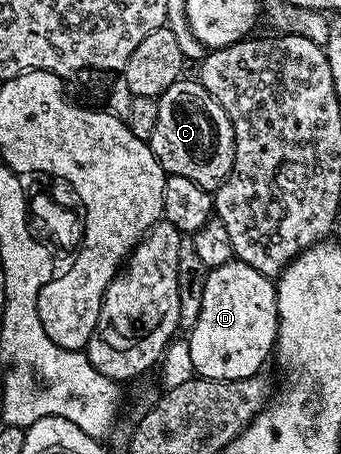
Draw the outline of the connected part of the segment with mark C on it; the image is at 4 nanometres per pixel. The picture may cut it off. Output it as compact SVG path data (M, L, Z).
M197 80L175 82L159 95L157 128L149 143L155 159L167 174L185 176L193 184L212 192L229 176L235 159L235 133L229 116Z

